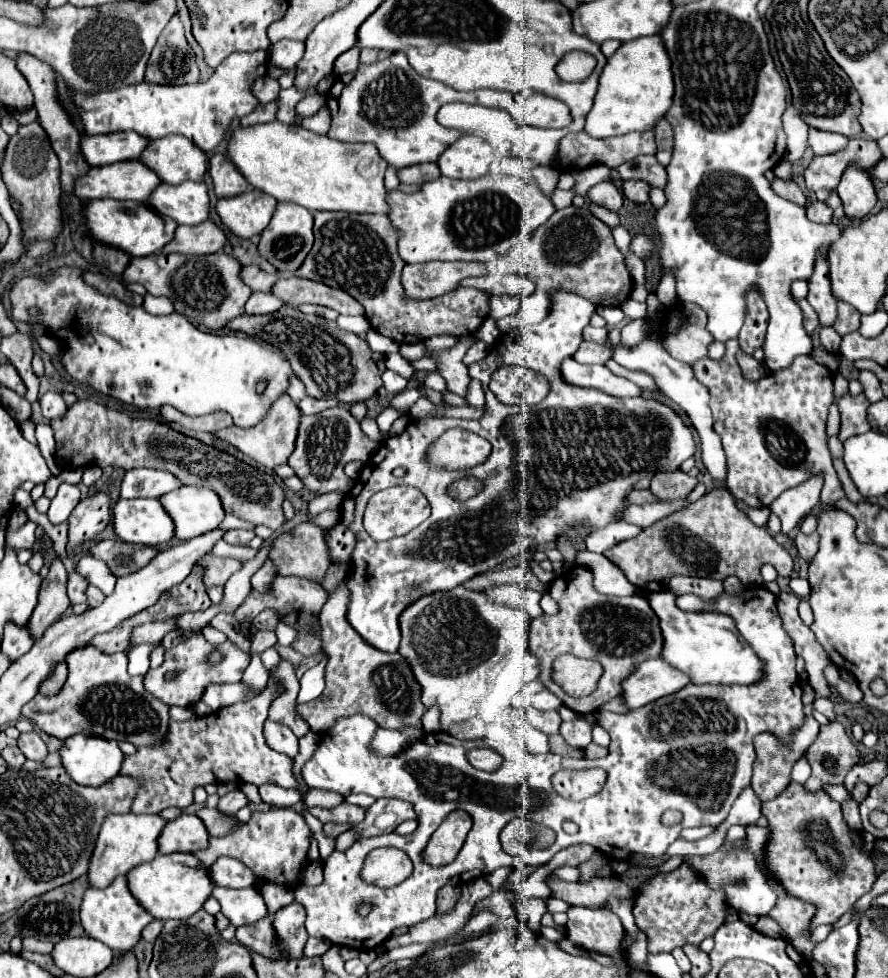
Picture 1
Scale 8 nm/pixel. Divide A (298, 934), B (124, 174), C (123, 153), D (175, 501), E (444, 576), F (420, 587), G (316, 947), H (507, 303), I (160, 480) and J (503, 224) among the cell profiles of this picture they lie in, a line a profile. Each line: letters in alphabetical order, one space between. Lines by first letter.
A
B
C
D
E F
G
H
I
J

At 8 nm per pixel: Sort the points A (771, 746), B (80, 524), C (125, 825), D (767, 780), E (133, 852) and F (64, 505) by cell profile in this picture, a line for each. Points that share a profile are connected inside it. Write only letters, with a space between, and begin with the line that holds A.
A D
B
C E
F

